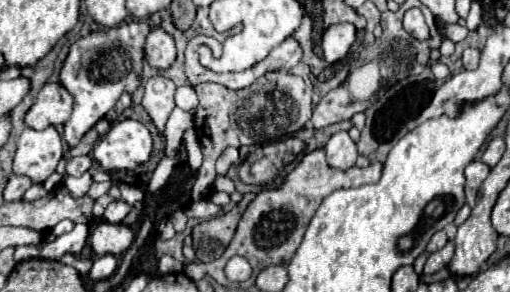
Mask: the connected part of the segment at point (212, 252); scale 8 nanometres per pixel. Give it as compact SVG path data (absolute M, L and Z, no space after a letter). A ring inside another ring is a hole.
M233 207L233 211L229 211L225 215L199 223L191 235L197 259L207 263L207 261L221 257L221 253L227 249L233 233L235 233L239 219L241 219L241 209Z

